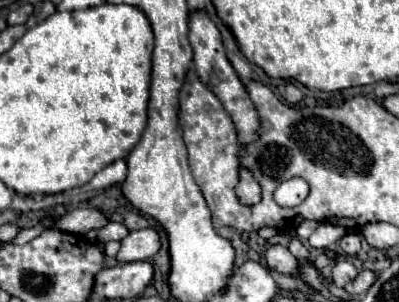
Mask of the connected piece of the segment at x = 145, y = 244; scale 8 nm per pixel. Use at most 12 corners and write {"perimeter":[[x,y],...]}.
{"perimeter":[[155,229],[131,231],[117,261],[143,261],[161,247]]}

